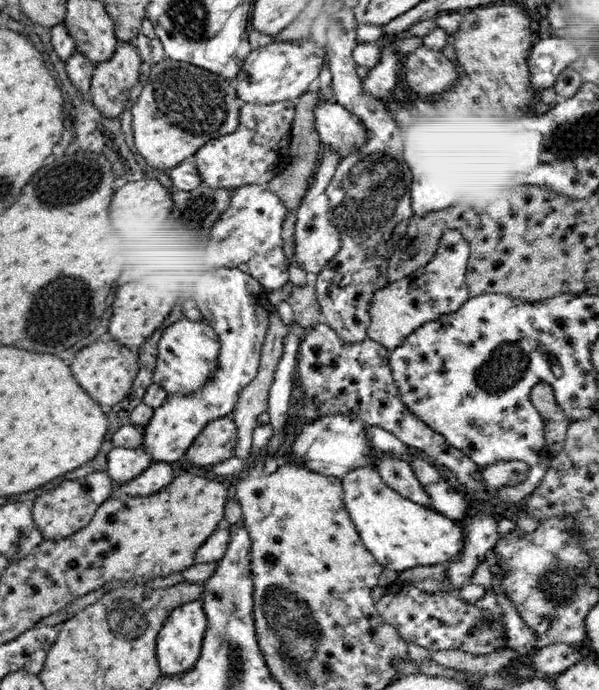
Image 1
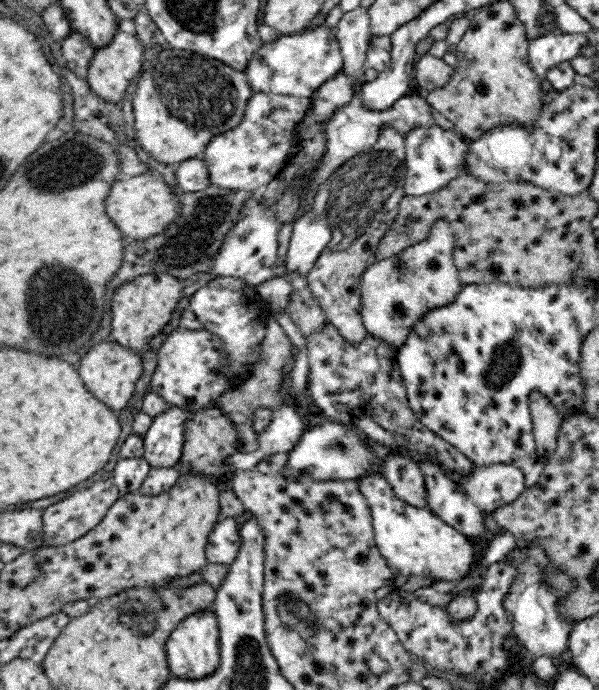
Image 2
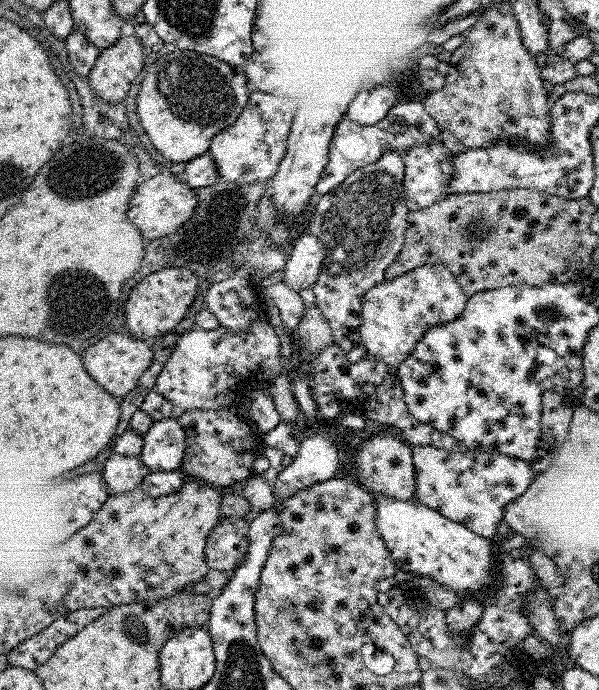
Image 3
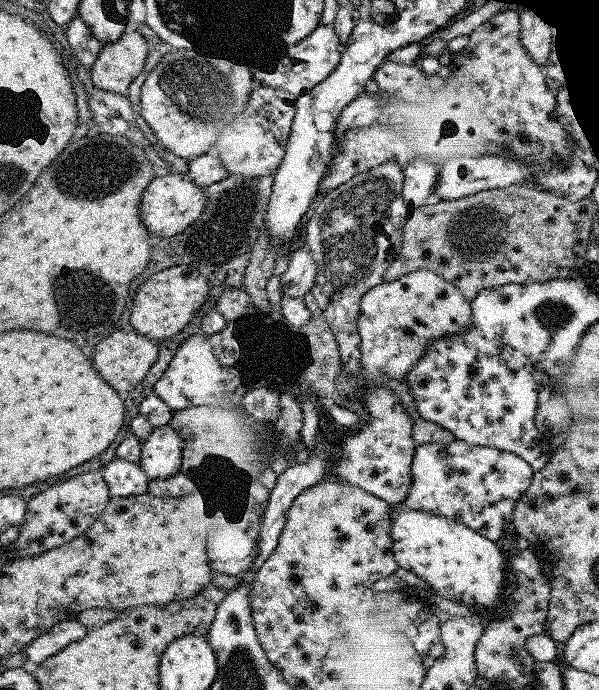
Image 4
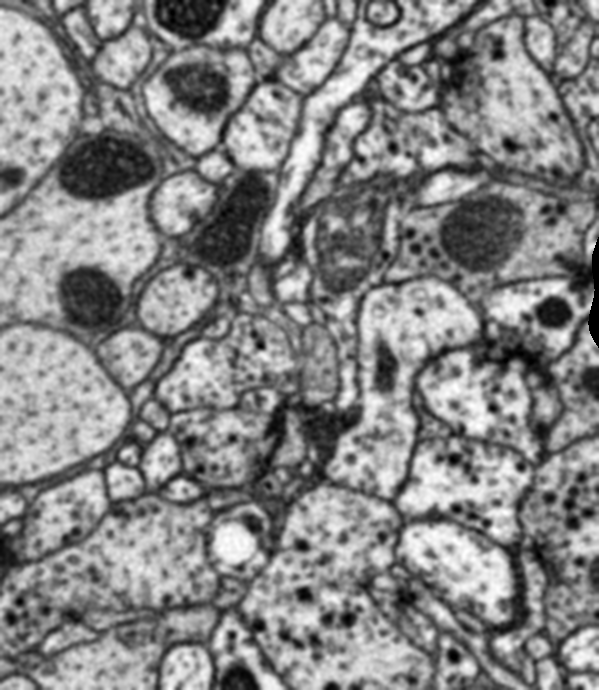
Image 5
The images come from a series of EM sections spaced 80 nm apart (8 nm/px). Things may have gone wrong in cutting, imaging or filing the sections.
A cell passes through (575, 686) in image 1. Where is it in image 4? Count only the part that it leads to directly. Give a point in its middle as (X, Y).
(582, 685)

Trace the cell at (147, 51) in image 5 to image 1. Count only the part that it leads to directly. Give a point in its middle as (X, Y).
(111, 85)

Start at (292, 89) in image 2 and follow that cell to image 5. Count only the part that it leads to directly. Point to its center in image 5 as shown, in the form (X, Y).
(307, 70)

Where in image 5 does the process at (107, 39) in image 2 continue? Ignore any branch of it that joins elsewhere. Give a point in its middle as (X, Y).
(111, 10)

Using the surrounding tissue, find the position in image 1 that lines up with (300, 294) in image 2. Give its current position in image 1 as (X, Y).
(303, 298)

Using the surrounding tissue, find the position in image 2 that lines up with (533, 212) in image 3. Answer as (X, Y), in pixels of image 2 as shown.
(533, 207)

